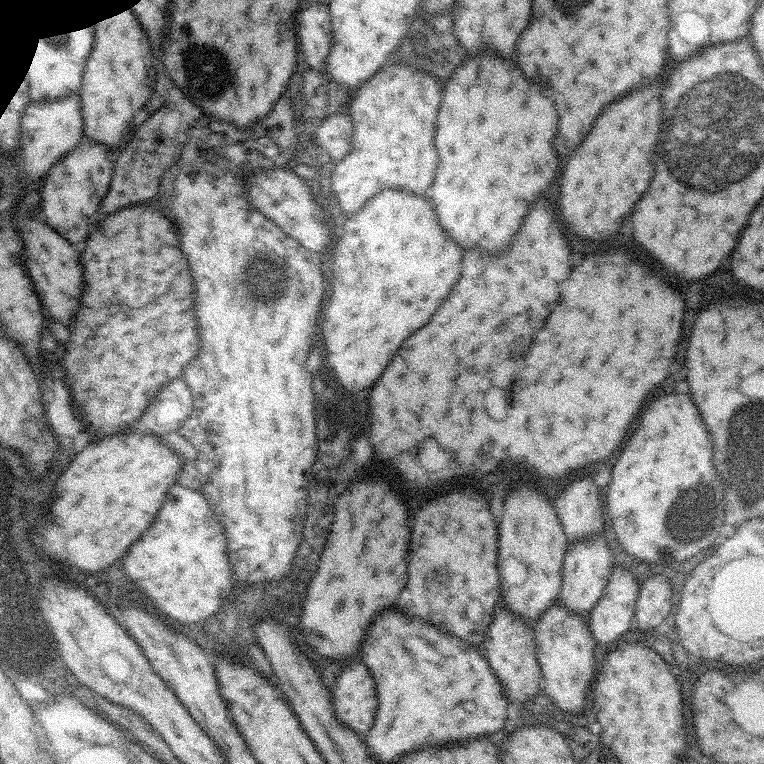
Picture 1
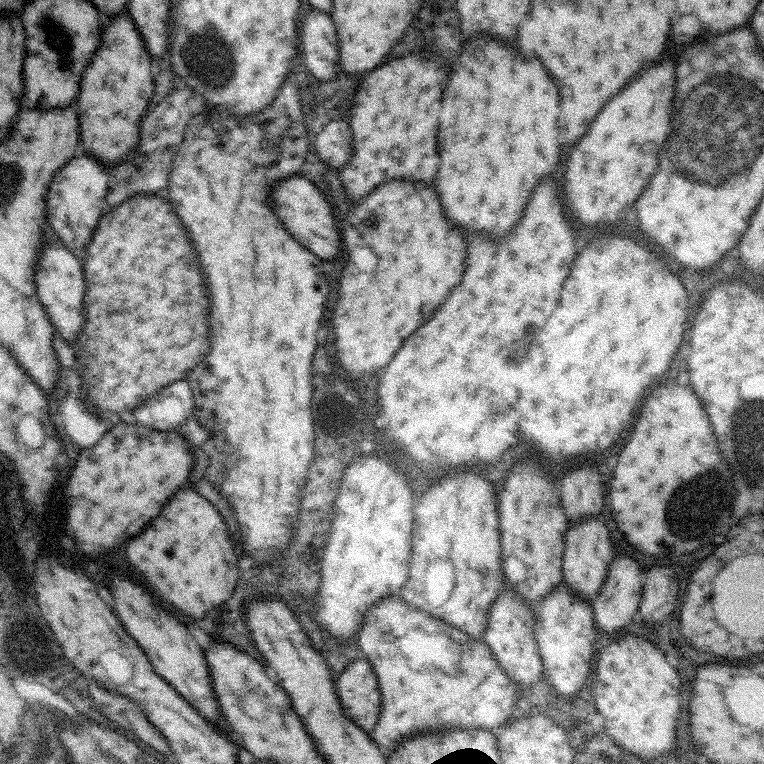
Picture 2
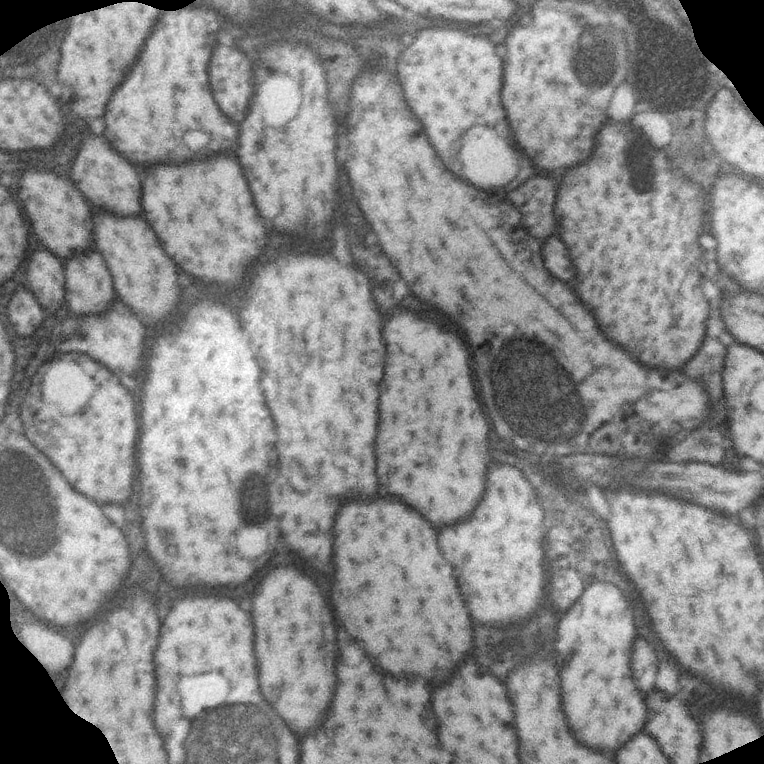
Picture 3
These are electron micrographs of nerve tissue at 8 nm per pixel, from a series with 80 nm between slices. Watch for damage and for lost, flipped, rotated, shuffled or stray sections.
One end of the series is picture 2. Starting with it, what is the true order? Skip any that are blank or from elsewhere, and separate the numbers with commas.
2, 1, 3

